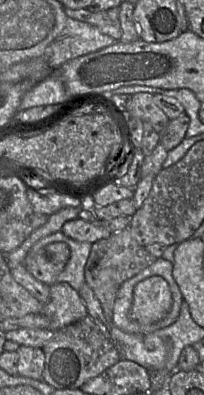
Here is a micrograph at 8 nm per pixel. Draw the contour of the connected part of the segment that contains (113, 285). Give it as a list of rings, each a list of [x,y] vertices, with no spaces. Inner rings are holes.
[[[129,228],[112,233],[110,237],[92,243],[92,248],[85,265],[85,282],[100,301],[105,317],[112,326],[113,309],[118,290],[122,283],[138,274],[156,261],[156,257],[146,251],[133,238]]]

